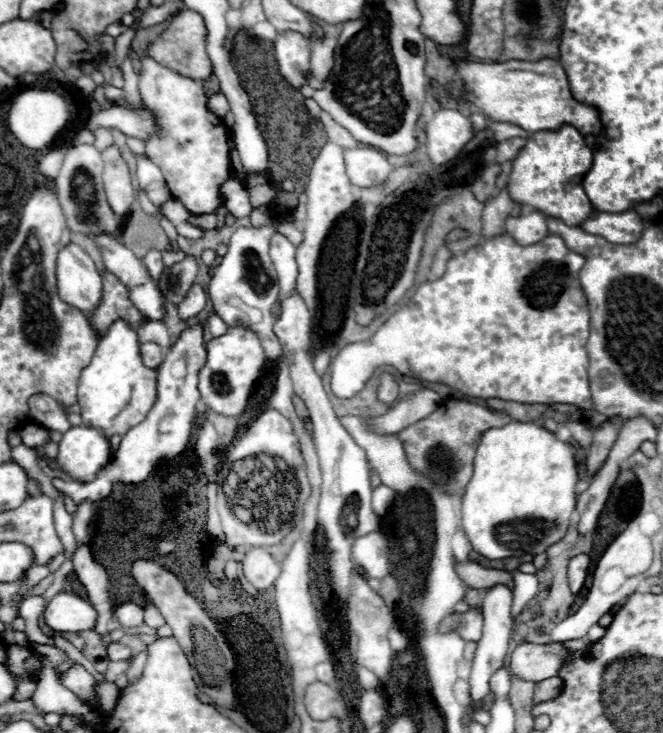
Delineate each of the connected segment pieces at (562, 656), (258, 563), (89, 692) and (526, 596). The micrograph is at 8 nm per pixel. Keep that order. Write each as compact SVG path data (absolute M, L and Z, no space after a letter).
M560 642L554 644L520 644L510 656L510 670L522 678L540 682L556 676L564 664L574 654Z
M252 548L244 560L244 574L256 590L266 590L280 574L280 564L262 548Z
M72 666L66 674L60 676L60 682L66 688L70 688L74 694L78 694L84 702L94 704L94 686L96 686L96 680L82 666Z
M512 572L514 576L514 606L512 606L512 618L516 618L522 608L534 598L538 592L538 578L534 574L522 574L522 572Z

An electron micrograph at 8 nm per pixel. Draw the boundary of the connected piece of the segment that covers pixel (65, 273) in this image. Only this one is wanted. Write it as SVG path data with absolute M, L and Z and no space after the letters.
M70 242L66 248L58 252L56 284L58 296L66 304L82 310L84 314L90 314L92 308L96 308L96 304L100 302L100 272L96 270L90 256L74 242Z

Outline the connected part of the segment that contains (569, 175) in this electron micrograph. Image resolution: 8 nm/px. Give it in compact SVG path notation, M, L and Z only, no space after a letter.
M562 126L556 132L536 132L528 138L528 144L520 150L512 164L512 174L508 178L510 196L520 204L560 218L568 226L578 226L594 212L580 188L580 180L592 162L592 150L586 146L584 136L576 128Z

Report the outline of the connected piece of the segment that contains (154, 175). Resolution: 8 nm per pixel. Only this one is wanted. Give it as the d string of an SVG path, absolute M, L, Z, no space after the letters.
M138 158L138 172L136 172L136 176L138 176L140 188L146 192L150 202L164 204L164 202L168 202L172 198L160 168L156 164L152 164L150 160Z

